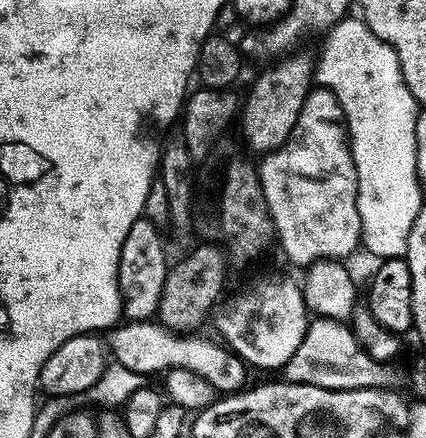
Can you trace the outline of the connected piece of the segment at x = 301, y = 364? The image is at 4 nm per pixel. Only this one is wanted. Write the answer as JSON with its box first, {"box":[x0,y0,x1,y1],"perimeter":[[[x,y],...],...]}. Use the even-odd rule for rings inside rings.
{"box":[282,318,383,390],"perimeter":[[[324,318],[309,322],[305,337],[296,353],[282,369],[283,378],[294,383],[322,387],[328,390],[381,388],[383,364],[373,361],[359,349],[351,328],[345,323]]]}

